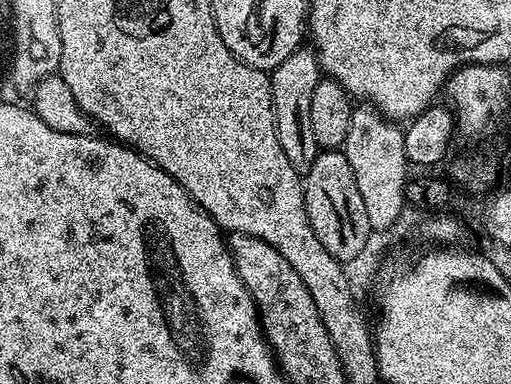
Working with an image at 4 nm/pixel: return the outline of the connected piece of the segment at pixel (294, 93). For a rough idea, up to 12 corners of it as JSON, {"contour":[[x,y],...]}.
{"contour":[[295,50],[271,70],[278,140],[303,176],[318,153],[310,99],[317,51]]}

